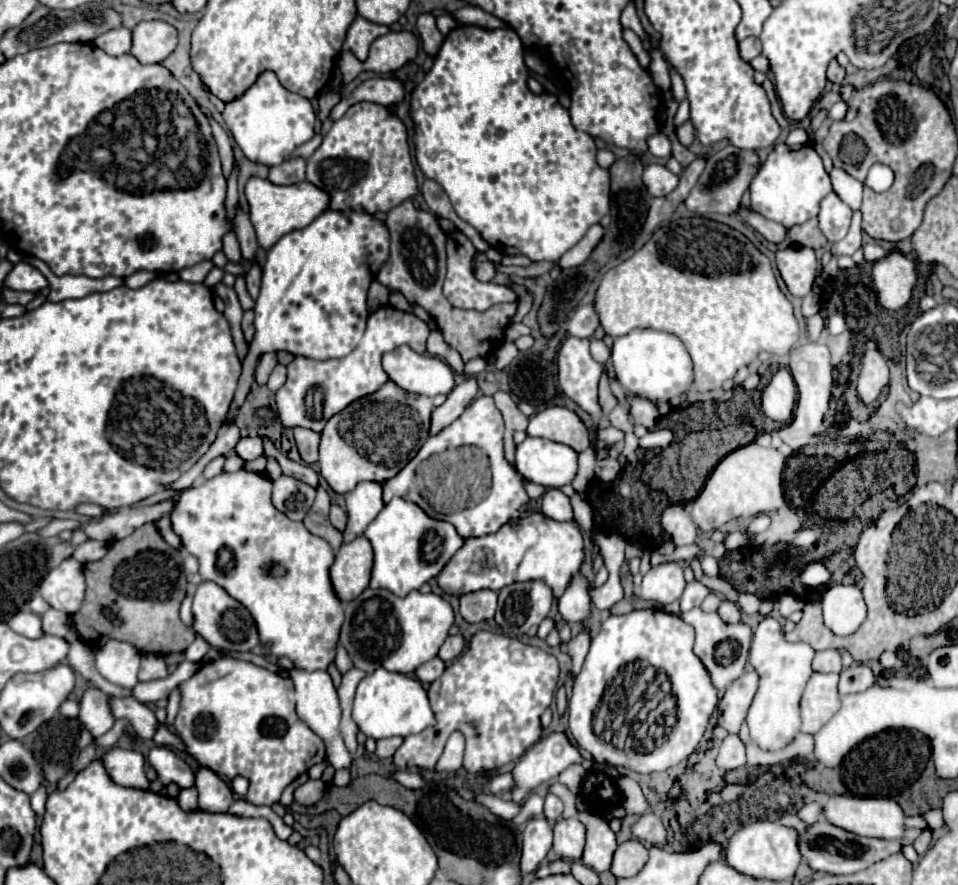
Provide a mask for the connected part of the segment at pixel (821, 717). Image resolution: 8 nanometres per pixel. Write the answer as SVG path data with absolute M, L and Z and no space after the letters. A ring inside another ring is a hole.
M814 672L806 684L806 690L802 694L802 702L800 702L800 710L802 710L802 732L806 734L816 734L840 708L840 699L842 704L842 696L838 688L838 674L820 674L820 672Z

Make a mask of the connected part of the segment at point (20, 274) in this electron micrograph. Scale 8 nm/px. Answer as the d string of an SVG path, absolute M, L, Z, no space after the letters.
M18 262L14 268L6 274L4 286L10 290L28 290L28 292L38 292L48 286L48 280L42 276L40 270L30 266L28 262Z

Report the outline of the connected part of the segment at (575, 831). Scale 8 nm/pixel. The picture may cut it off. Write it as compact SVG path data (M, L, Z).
M578 818L558 820L554 826L554 852L560 858L580 860L584 850L584 834L586 828L578 822Z

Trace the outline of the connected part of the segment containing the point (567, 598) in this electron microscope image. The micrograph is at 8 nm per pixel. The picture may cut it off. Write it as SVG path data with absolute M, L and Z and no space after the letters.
M601 569L594 582L590 582L582 572L574 574L572 582L558 598L558 610L566 622L582 622L590 614L590 590L599 587L608 578L605 569Z

